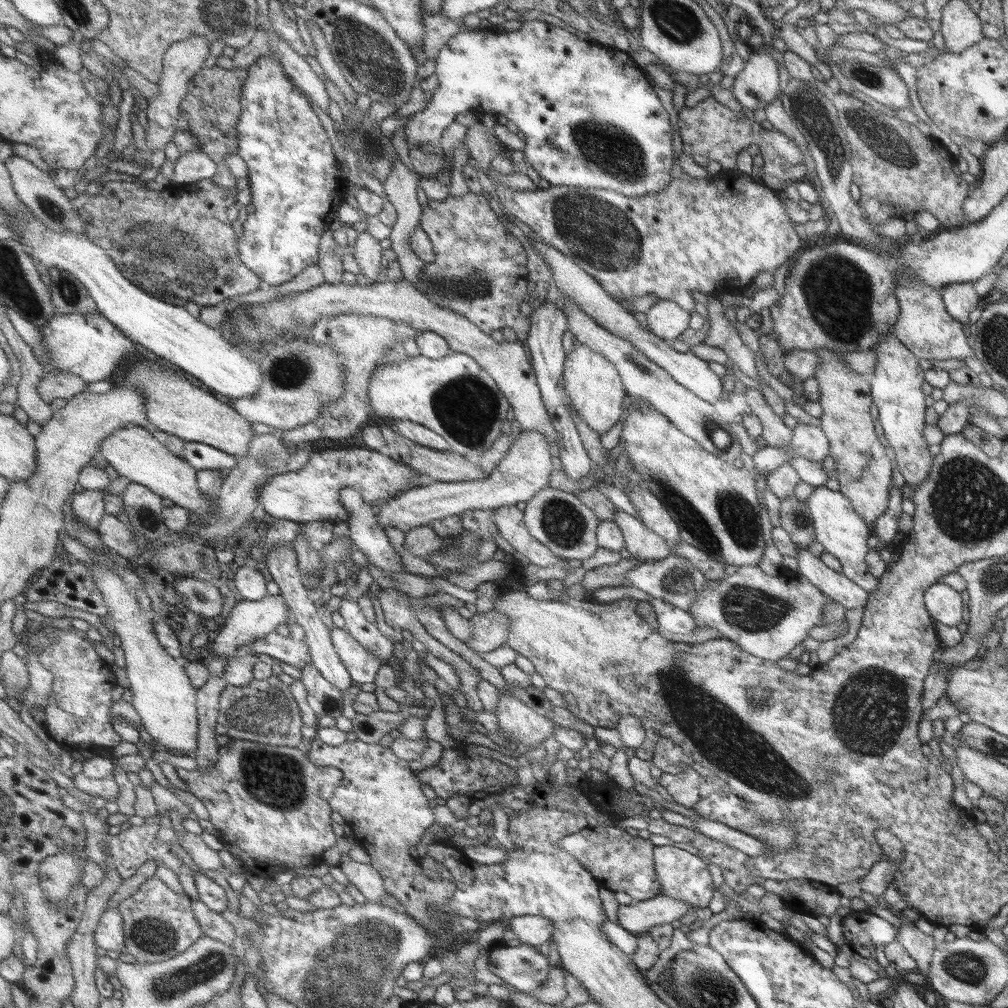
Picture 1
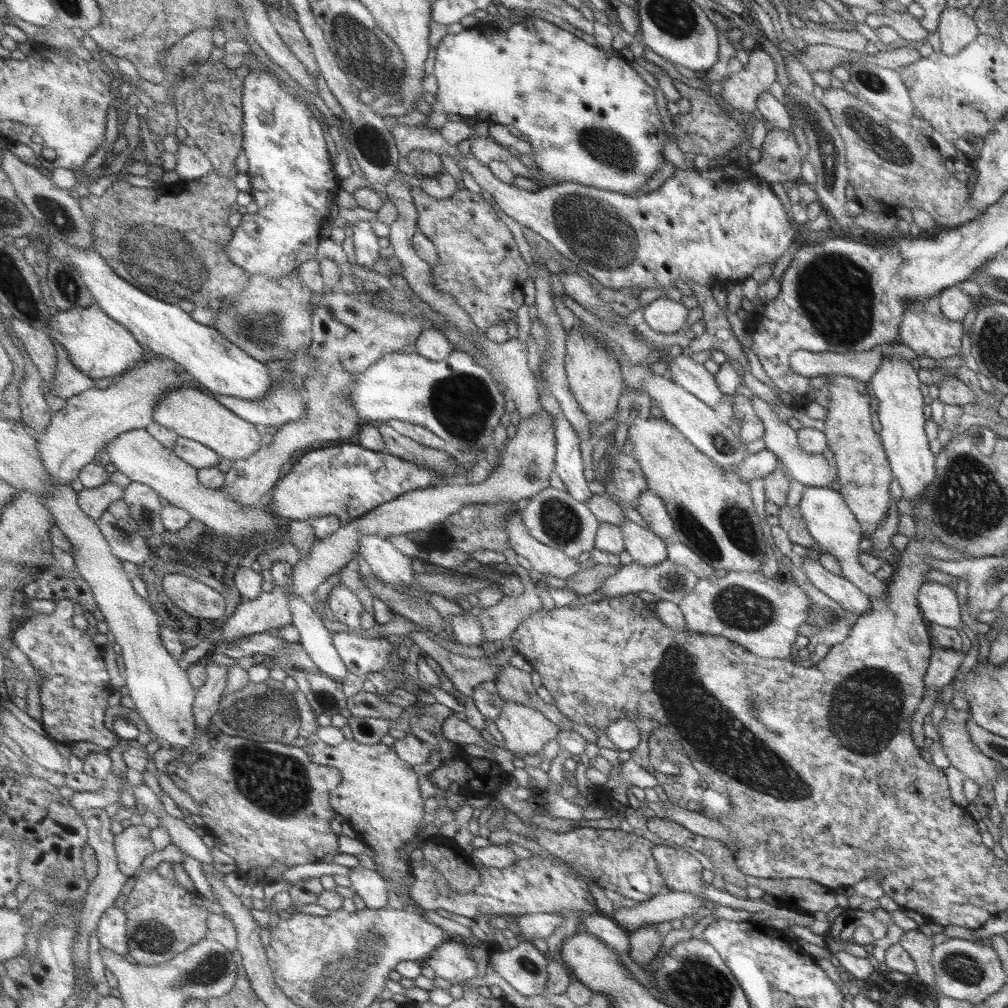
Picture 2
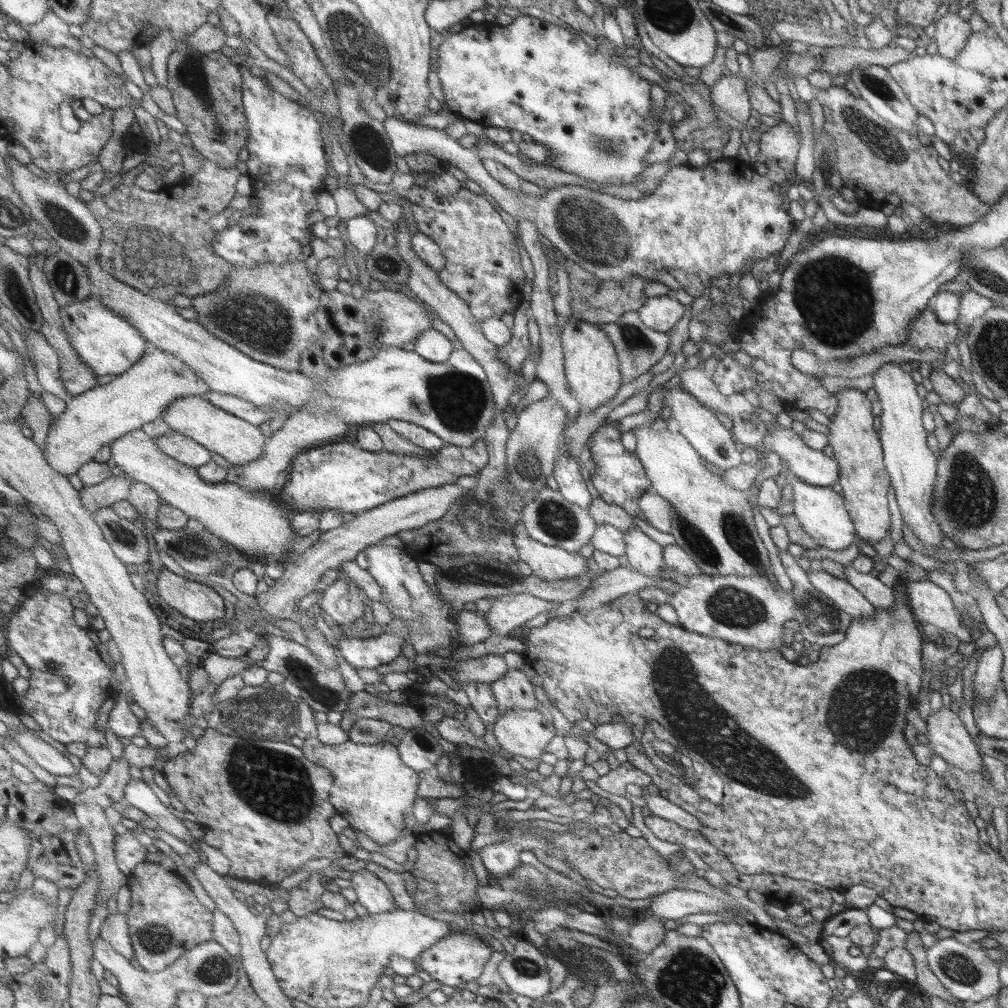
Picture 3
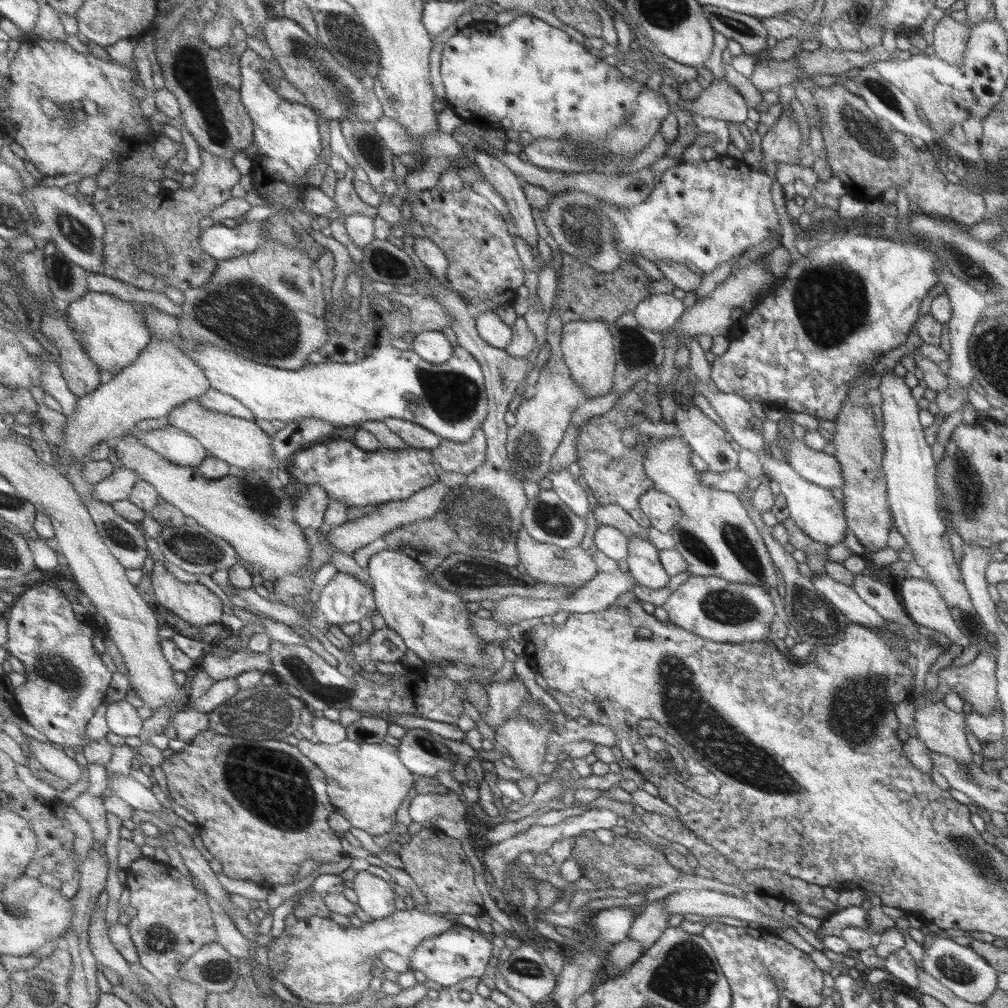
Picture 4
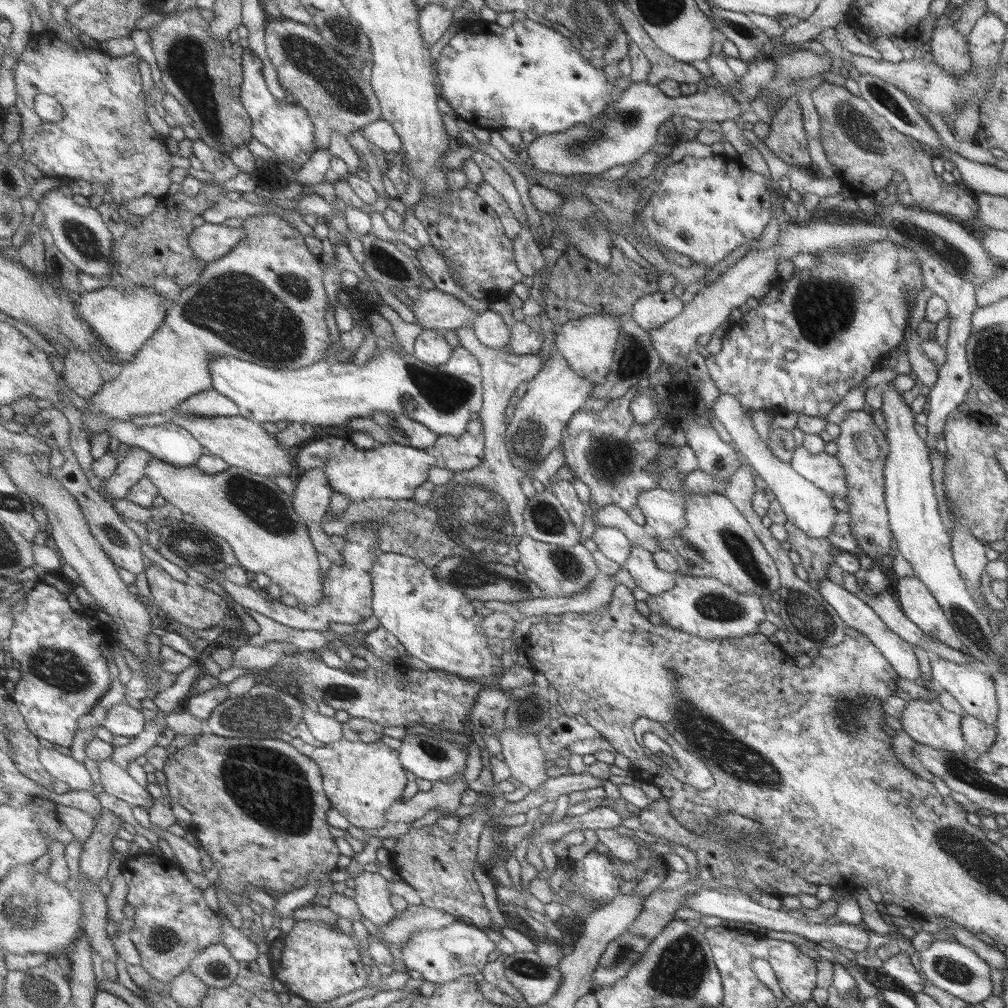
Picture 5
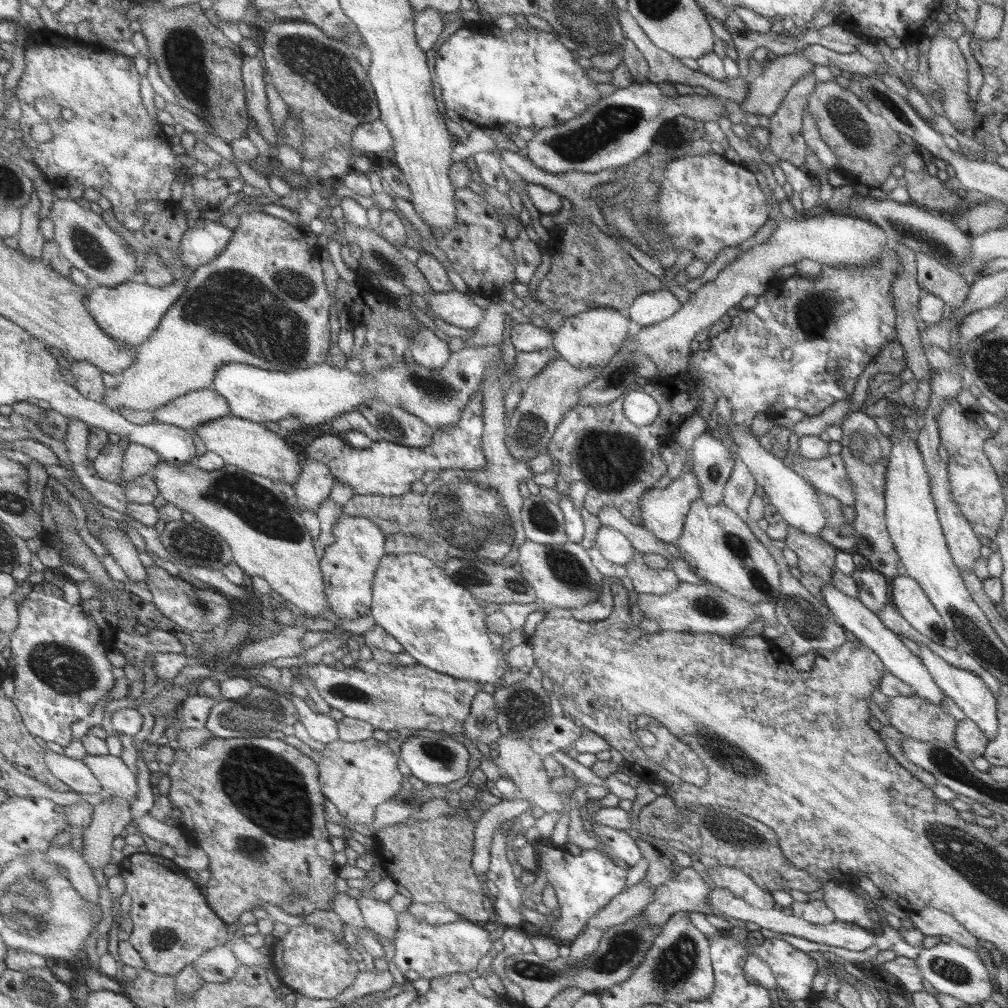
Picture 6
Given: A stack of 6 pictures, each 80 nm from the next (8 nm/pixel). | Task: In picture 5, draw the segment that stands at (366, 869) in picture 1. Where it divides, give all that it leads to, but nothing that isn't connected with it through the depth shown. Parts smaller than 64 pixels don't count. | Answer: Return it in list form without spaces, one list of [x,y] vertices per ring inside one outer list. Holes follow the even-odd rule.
[[[363,871],[353,878],[355,902],[361,914],[377,928],[388,925],[398,915],[391,904],[390,881],[390,876],[384,871]]]

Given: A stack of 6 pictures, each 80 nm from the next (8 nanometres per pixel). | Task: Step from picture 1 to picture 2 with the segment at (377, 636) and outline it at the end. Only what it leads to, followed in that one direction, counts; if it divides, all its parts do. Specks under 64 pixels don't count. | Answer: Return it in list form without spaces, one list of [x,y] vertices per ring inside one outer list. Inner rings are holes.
[[[340,583],[333,588],[327,603],[329,604],[327,612],[334,616],[336,620],[348,626],[351,633],[363,630],[361,616],[363,616],[365,608],[355,592],[351,592],[349,588]]]

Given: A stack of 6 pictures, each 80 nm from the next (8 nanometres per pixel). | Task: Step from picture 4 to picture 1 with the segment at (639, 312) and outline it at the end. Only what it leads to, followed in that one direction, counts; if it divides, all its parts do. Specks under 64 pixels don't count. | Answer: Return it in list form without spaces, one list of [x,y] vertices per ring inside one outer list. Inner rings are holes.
[[[659,300],[644,313],[644,324],[660,340],[672,342],[687,328],[689,315],[674,302]]]

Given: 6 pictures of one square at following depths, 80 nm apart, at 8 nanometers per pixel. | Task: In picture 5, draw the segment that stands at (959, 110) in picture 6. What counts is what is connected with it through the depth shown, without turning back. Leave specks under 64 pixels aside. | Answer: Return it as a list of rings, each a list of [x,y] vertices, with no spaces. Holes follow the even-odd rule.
[[[942,20],[932,30],[932,61],[944,73],[958,77],[970,67],[966,36],[955,32],[948,20]]]

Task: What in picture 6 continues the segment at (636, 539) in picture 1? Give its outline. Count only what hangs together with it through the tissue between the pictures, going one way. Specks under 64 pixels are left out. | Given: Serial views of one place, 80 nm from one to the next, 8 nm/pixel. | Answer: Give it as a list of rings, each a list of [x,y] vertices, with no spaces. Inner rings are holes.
[[[635,553],[625,564],[625,574],[638,594],[659,596],[678,587],[679,581],[672,570],[649,568],[641,553]]]

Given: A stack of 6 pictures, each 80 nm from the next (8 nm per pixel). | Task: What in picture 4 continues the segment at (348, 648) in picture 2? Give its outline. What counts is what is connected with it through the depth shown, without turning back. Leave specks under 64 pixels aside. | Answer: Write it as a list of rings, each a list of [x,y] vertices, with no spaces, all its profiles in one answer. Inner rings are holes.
[[[384,627],[374,632],[367,641],[359,643],[354,647],[354,658],[357,662],[398,662],[408,646],[404,638],[393,629]]]

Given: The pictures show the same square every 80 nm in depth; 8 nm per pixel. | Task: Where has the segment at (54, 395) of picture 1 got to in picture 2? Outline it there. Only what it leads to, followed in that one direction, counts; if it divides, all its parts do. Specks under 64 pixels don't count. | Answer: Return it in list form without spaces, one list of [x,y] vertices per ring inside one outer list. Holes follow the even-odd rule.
[[[54,340],[56,352],[58,355],[57,368],[54,370],[54,377],[52,378],[52,385],[49,388],[45,388],[50,394],[59,396],[65,401],[72,396],[81,394],[90,388],[95,386],[95,380],[90,376],[87,376],[84,372],[77,369],[67,351]]]

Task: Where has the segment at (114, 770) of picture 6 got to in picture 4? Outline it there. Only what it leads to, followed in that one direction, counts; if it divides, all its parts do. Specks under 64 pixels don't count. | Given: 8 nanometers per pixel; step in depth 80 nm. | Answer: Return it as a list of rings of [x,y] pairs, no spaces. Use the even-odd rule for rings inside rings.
[[[108,775],[108,783],[114,788],[116,796],[128,803],[133,809],[153,814],[159,814],[162,810],[166,810],[159,802],[159,798],[153,794],[151,787],[147,788],[145,784],[137,782],[131,776]]]

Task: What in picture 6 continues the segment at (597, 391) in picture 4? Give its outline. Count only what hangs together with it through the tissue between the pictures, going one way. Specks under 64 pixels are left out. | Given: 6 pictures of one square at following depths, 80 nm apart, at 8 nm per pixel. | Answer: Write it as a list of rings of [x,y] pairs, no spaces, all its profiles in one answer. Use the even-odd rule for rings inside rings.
[[[594,308],[572,316],[553,331],[553,347],[563,360],[577,368],[601,368],[609,363],[613,354],[619,350],[627,334],[627,318],[615,312],[613,308]]]

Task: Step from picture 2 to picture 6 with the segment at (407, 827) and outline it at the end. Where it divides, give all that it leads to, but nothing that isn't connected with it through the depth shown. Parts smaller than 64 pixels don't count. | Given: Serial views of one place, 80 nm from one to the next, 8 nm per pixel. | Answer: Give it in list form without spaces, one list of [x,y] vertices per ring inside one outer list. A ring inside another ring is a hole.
[[[294,735],[287,736],[284,741],[316,761],[323,792],[346,823],[371,827],[377,808],[393,800],[405,788],[405,772],[401,772],[399,768],[400,756],[391,752],[385,742],[379,742],[375,738],[358,742],[343,742],[338,739],[327,744],[323,752],[312,750]]]

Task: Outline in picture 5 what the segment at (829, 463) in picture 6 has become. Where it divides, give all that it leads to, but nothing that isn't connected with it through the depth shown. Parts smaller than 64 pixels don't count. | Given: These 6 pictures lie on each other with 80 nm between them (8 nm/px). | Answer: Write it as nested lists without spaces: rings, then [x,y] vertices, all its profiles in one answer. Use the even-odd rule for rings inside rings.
[[[796,445],[790,458],[790,467],[799,476],[823,490],[827,496],[845,500],[847,492],[844,474],[835,455],[825,452],[811,454],[801,445]]]

